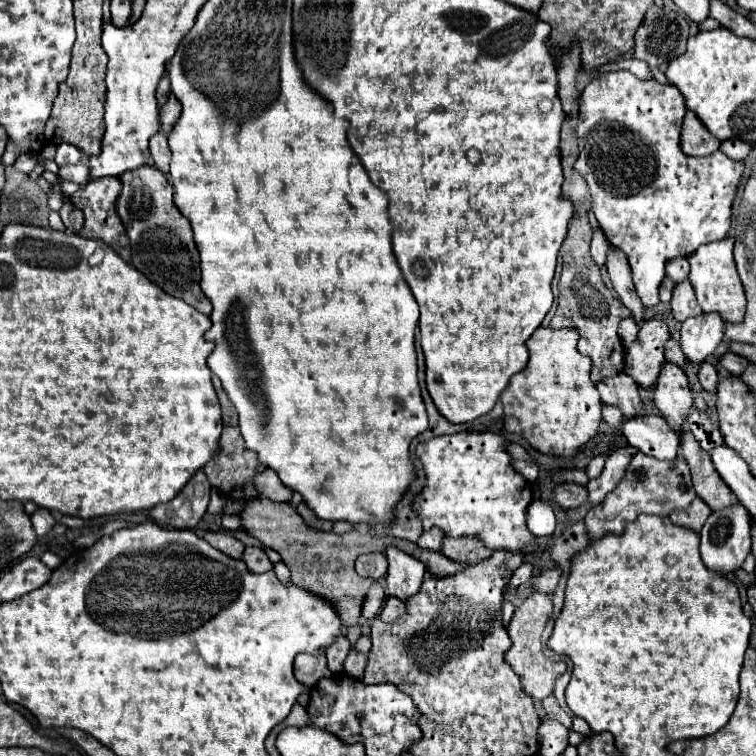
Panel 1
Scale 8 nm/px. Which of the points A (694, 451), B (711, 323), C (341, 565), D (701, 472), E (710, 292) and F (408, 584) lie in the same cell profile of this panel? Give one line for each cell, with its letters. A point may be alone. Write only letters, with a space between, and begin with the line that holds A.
A D
B
C
E
F

